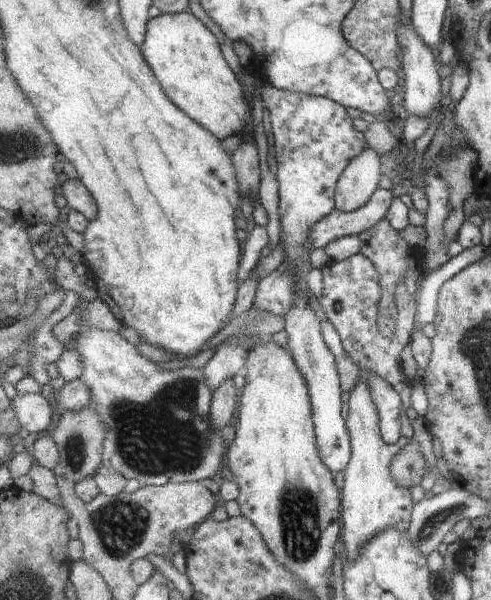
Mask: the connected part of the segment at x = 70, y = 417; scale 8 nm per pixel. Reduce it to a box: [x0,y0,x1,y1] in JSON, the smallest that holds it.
[51,407,106,484]

